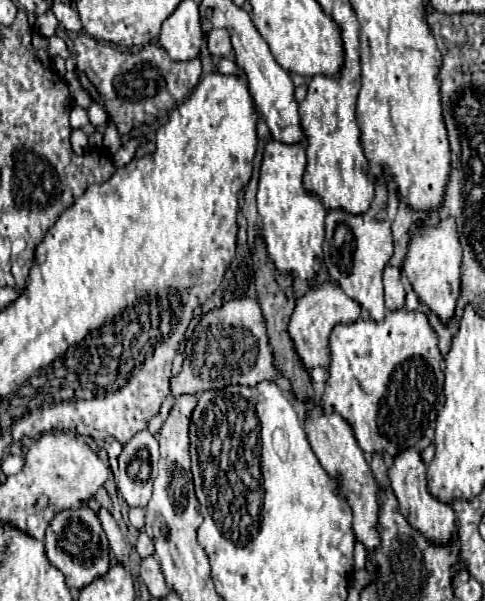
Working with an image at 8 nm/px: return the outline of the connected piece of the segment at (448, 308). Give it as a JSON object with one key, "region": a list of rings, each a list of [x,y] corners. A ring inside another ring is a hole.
{"region":[[[453,218],[443,220],[437,228],[413,228],[409,252],[403,264],[403,272],[409,278],[413,292],[441,322],[449,322],[455,314],[459,290],[461,290],[461,244],[457,238]]]}

